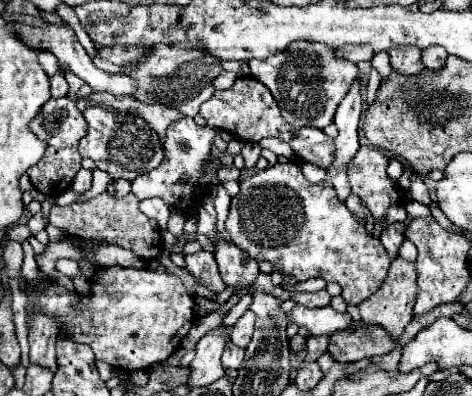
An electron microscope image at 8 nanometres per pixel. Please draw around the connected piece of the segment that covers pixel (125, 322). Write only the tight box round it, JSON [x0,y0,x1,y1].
[38,267,194,371]

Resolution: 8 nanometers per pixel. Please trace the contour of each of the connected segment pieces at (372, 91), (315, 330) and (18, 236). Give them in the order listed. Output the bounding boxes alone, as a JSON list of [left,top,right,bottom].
[[366,69,381,105],[288,303,350,335],[7,224,31,244]]

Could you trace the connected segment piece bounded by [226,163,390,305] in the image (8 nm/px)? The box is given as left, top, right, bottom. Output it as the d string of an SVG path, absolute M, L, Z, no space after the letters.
M296 163L274 165L254 173L240 181L240 193L232 197L230 215L226 219L226 231L234 245L246 249L256 261L270 261L274 267L282 267L284 275L294 275L298 281L322 277L342 287L342 297L348 305L360 305L366 301L378 285L386 279L390 257L378 239L368 235L364 223L360 223L344 203L338 201L332 185L308 183Z

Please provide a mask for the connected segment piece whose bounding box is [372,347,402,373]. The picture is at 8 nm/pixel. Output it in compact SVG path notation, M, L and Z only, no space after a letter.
M398 347L398 349L394 349L386 359L378 359L378 357L374 357L372 361L374 363L378 363L378 365L382 365L382 369L386 369L386 371L390 371L390 373L394 373L396 369L398 369L398 363L400 363L400 357L402 357L402 347Z

